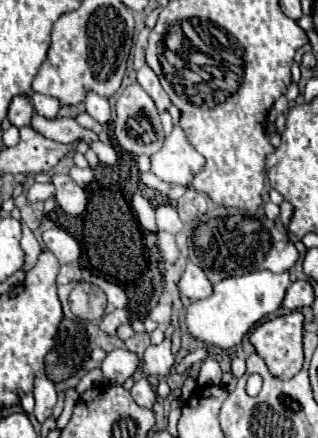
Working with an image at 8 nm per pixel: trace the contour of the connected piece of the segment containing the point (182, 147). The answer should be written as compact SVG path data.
M174 126L166 136L164 146L150 156L150 170L162 182L178 186L188 186L194 174L202 170L202 166L204 156L196 152L180 126Z

